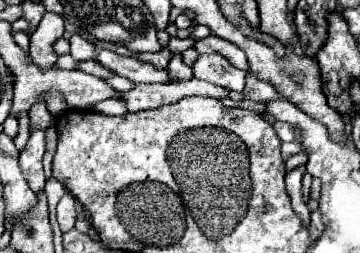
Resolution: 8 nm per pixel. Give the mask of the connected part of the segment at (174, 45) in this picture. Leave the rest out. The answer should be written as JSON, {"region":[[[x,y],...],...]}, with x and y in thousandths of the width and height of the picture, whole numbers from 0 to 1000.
{"region":[[[472,146],[467,186],[472,186],[472,202],[478,202],[478,209],[506,209],[506,202],[517,202],[522,186],[539,186],[539,154],[533,154],[533,146],[522,146],[522,154]]]}

